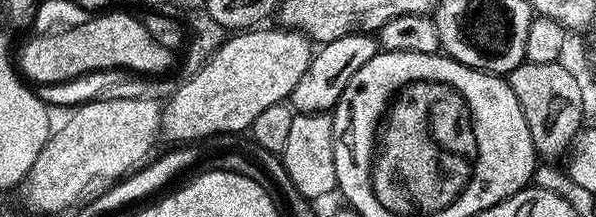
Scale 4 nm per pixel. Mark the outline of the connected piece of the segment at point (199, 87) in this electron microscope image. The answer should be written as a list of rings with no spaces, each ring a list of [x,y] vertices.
[[[255,26],[249,30],[239,31],[237,34],[231,35],[227,38],[219,48],[216,48],[213,56],[206,61],[206,64],[199,69],[198,72],[193,73],[188,80],[183,84],[179,83],[175,90],[168,97],[168,101],[161,105],[160,111],[162,113],[162,124],[160,127],[161,139],[171,140],[169,143],[174,146],[186,146],[191,142],[198,142],[194,140],[206,140],[209,136],[222,136],[225,132],[242,132],[250,130],[253,123],[256,122],[257,116],[261,111],[267,110],[270,106],[289,101],[292,90],[296,86],[296,82],[300,82],[300,78],[304,78],[304,70],[308,70],[310,65],[310,57],[312,55],[312,41],[305,36],[303,32],[296,32],[293,30],[283,30],[281,27],[273,26],[274,28],[266,28],[270,26]]]

